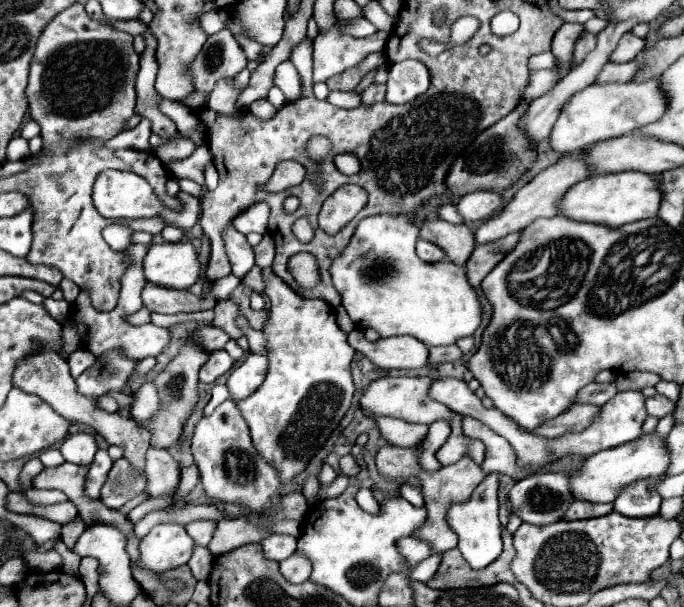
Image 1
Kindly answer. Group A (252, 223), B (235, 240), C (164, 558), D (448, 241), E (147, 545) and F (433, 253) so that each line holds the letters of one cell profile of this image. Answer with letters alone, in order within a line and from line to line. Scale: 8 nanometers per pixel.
A
B
C E
D
F

